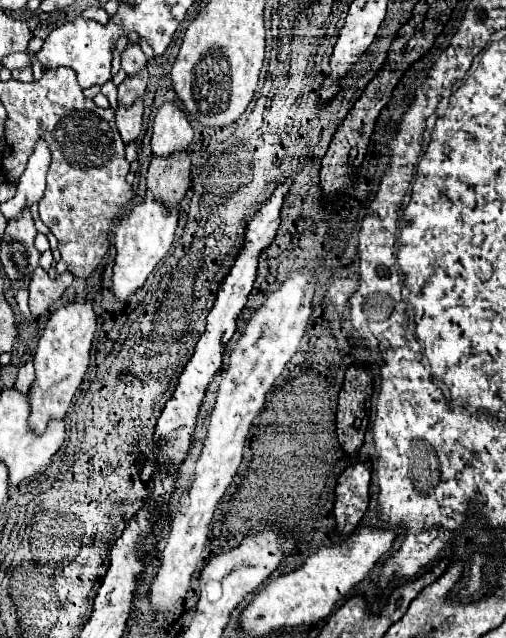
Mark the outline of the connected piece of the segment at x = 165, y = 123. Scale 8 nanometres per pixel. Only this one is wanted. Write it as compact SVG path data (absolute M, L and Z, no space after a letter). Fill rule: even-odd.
M165 103L153 121L151 151L155 157L167 157L177 151L187 151L193 141L193 129L187 115L173 103Z

